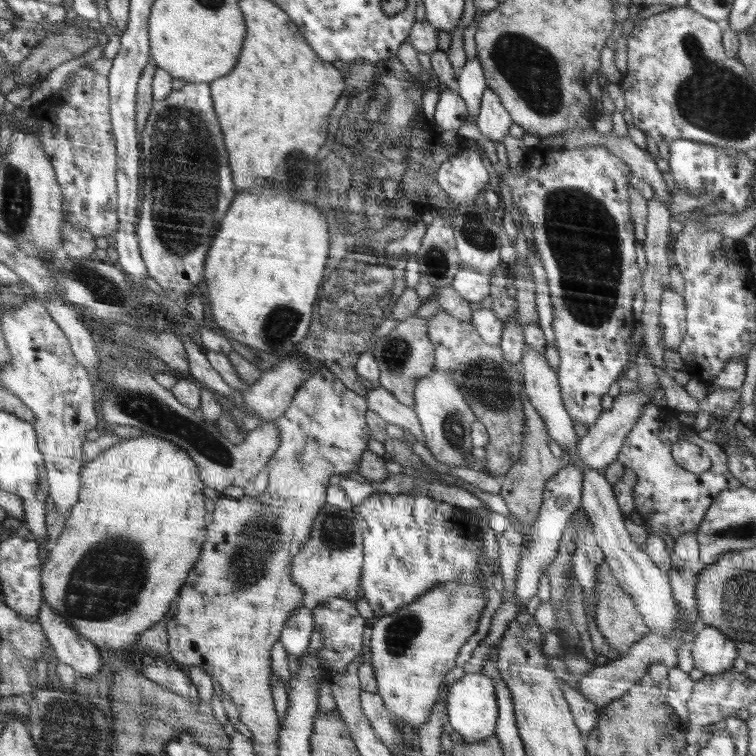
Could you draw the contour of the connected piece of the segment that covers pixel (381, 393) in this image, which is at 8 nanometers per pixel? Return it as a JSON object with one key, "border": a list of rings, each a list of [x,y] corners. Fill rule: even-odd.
{"border":[[[375,382],[375,387],[369,389],[367,397],[372,413],[382,417],[388,424],[401,427],[414,441],[426,442],[413,406],[400,403],[378,382]]]}

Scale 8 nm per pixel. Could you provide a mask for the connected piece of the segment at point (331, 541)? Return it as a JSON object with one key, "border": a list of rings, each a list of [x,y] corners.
{"border":[[[327,502],[320,508],[311,529],[311,540],[292,560],[292,576],[304,594],[312,594],[319,602],[334,597],[357,600],[360,574],[363,574],[363,532],[352,509],[336,508]]]}

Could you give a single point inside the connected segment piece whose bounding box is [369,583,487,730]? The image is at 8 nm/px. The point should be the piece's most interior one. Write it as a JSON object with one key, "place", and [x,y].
{"place":[412,649]}

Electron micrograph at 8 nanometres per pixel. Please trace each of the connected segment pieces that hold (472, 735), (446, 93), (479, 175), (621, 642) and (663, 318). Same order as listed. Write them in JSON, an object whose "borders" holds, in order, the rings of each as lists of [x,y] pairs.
{"borders":[[[[465,673],[462,678],[450,685],[446,710],[448,729],[456,730],[463,736],[464,742],[478,742],[495,735],[496,719],[499,718],[499,698],[495,685],[482,673]]],[[[442,89],[433,119],[442,130],[456,130],[467,119],[467,106],[456,90]]],[[[473,139],[461,142],[464,148],[443,162],[436,178],[440,189],[448,192],[448,198],[454,200],[454,206],[474,203],[489,181],[478,143]]],[[[604,561],[595,569],[594,597],[596,598],[596,621],[599,631],[612,649],[625,653],[633,644],[648,632],[644,618],[636,608],[632,598],[619,586],[618,580],[611,574],[610,567]]],[[[672,288],[664,291],[660,302],[659,322],[664,329],[666,348],[678,352],[680,342],[686,336],[685,300]]]]}

